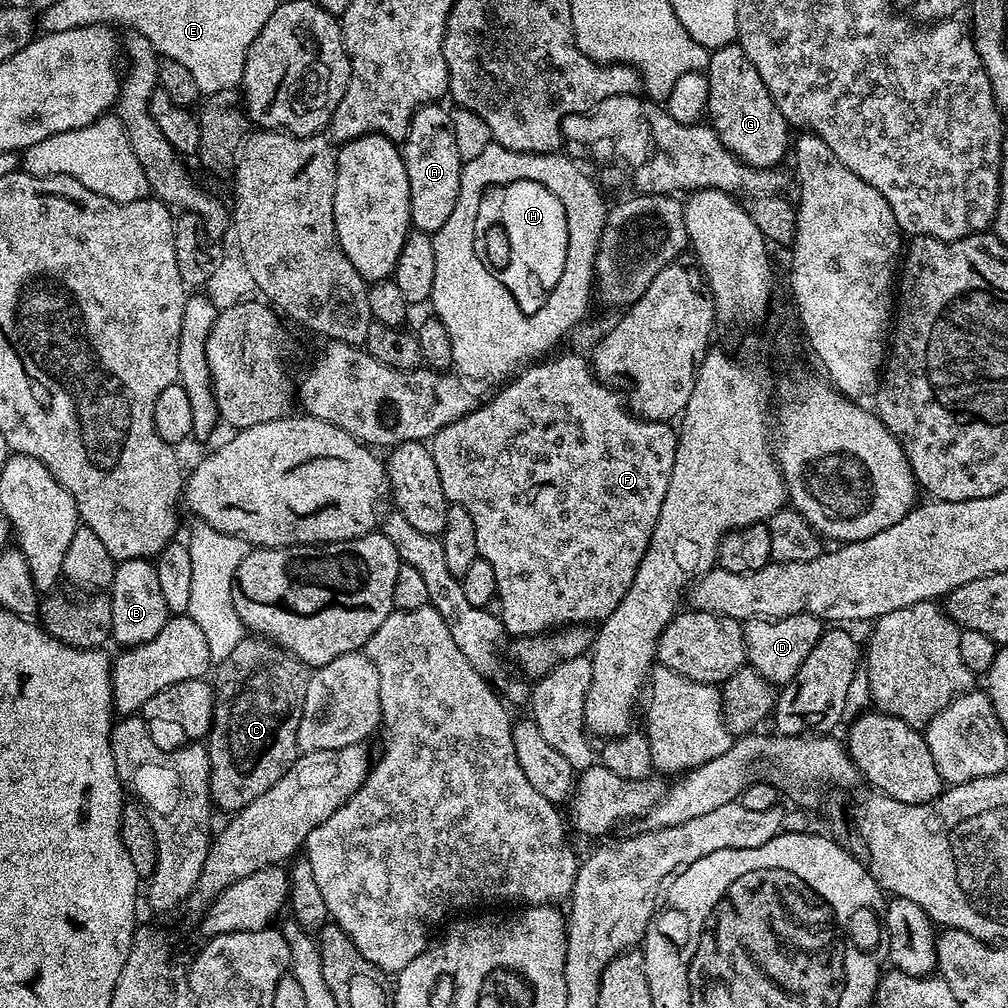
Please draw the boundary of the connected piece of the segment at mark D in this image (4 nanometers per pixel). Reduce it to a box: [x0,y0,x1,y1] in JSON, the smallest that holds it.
[744,612,825,685]

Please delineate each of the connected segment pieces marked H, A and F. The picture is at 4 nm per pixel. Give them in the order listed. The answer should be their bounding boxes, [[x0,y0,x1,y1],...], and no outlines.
[[504,184,564,284],[402,103,462,234],[430,356,676,638]]

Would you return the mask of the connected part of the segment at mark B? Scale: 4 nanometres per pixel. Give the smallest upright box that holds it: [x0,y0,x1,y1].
[110,559,170,649]

